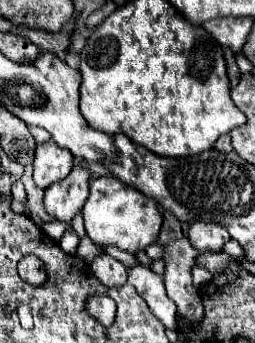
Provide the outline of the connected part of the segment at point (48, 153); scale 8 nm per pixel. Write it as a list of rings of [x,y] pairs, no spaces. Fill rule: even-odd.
[[[53,140],[37,144],[33,160],[33,180],[39,188],[49,188],[51,184],[63,180],[73,168],[73,154],[59,148]]]

